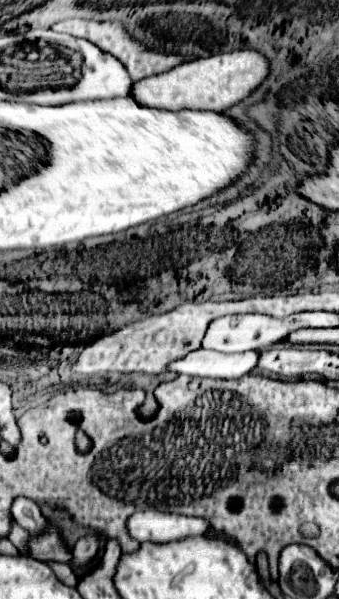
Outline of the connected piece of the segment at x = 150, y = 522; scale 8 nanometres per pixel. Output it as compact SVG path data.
M144 510L134 512L126 522L130 538L142 542L172 542L190 536L202 536L208 530L208 522L194 516Z

